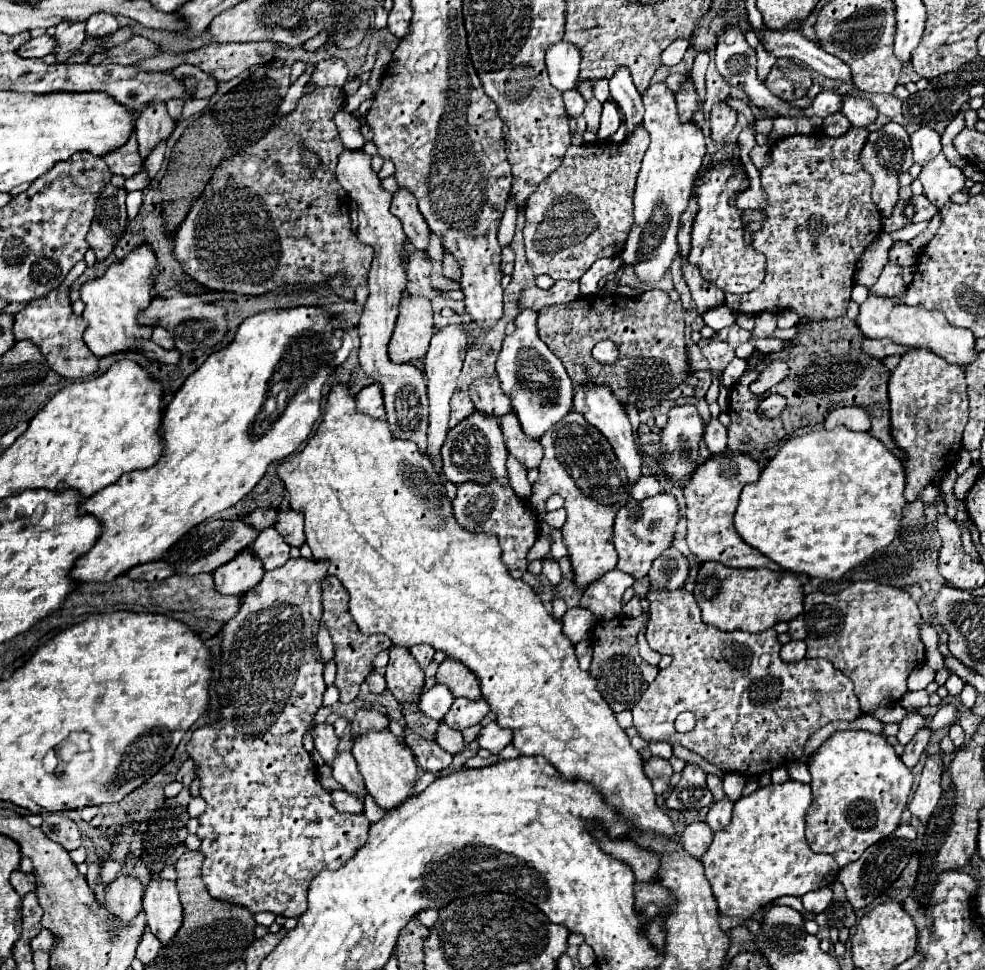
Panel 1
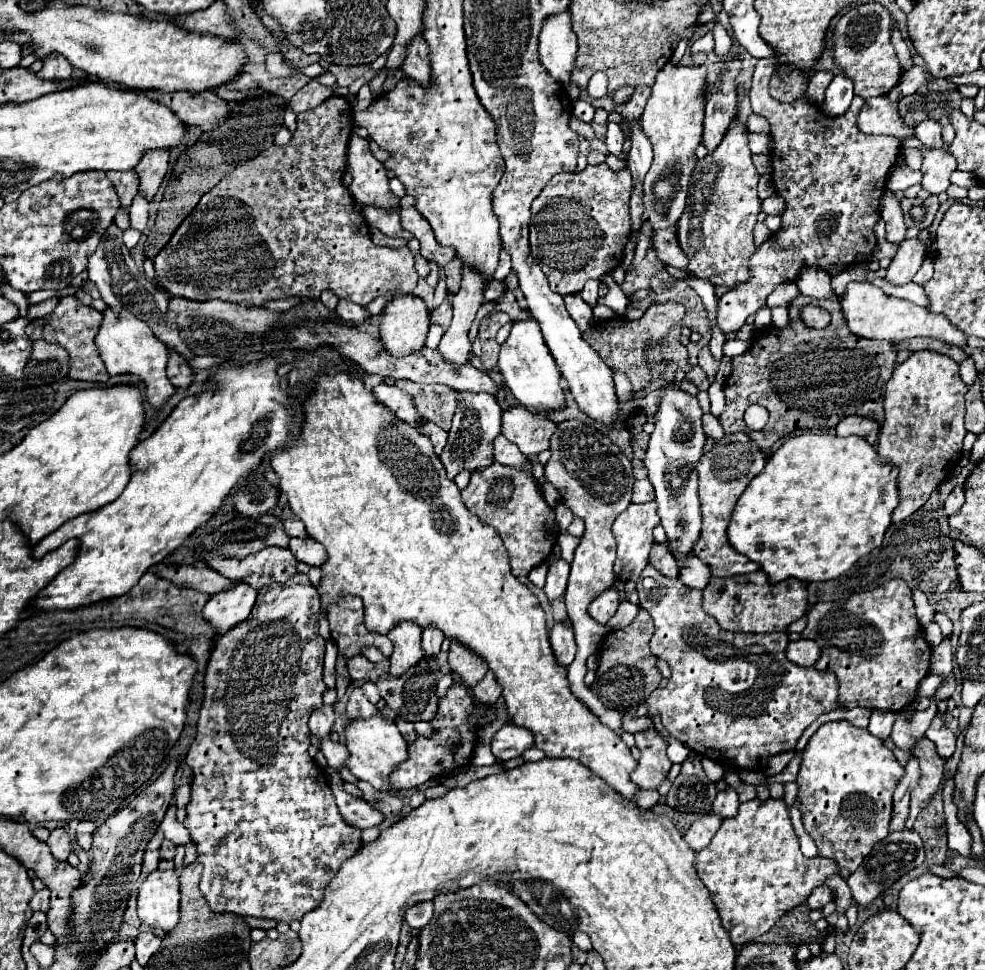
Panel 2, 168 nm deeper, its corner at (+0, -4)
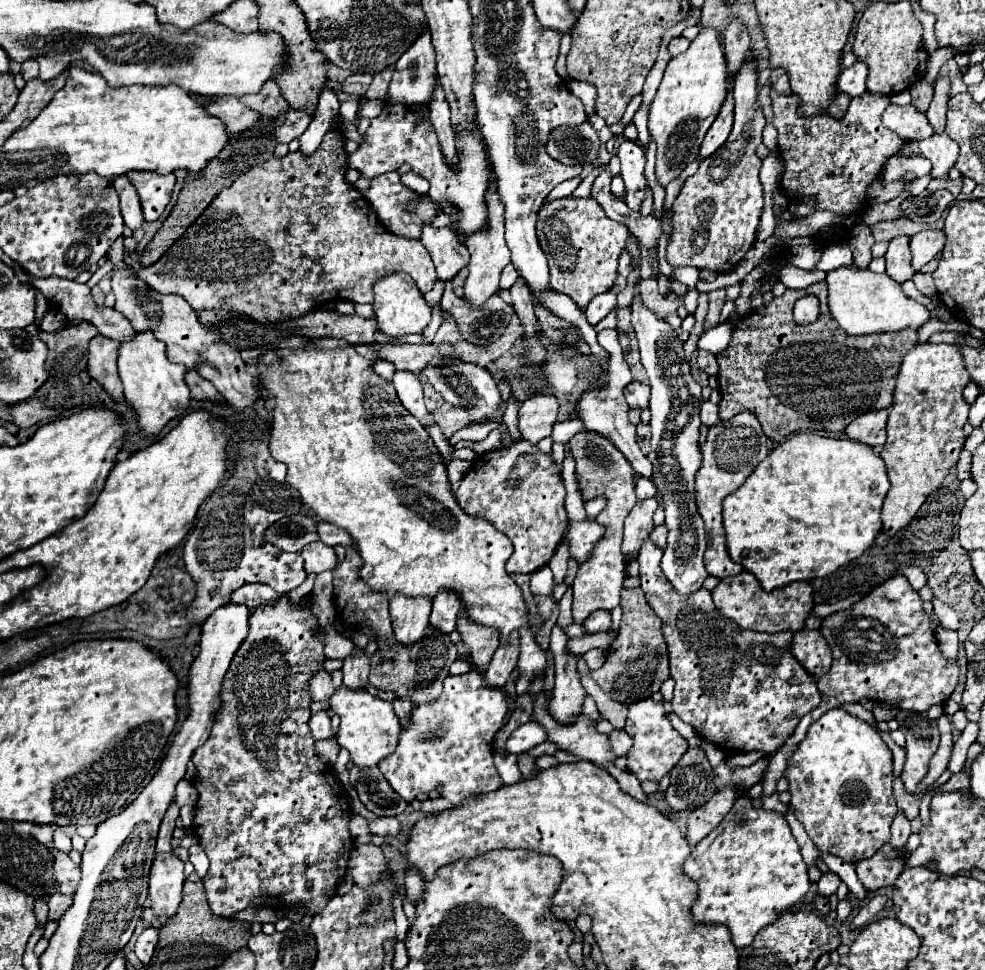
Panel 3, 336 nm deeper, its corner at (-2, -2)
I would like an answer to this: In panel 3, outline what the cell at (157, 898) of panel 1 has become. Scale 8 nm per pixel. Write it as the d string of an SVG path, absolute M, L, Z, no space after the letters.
M162 853L154 857L148 885L148 899L152 901L150 909L154 911L154 915L164 919L176 915L182 901L184 879L184 863L172 853Z

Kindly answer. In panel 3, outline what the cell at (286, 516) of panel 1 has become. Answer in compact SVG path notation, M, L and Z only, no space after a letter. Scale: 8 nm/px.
M314 541L310 545L306 545L300 551L304 563L306 563L306 573L322 573L328 569L336 567L336 553L332 547L322 545L320 541Z

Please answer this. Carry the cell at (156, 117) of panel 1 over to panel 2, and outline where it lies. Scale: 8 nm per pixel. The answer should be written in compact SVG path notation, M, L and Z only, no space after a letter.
M166 149L148 151L144 159L134 167L134 173L140 179L140 195L152 201L162 179L166 177L166 171L168 171L168 151Z

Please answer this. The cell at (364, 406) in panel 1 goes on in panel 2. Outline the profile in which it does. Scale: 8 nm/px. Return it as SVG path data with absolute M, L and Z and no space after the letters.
M382 381L378 387L374 387L374 395L378 397L380 403L390 407L396 417L410 423L412 427L418 429L420 423L424 421L422 415L418 415L418 409L416 409L416 403L414 403L412 395L406 393L404 389L398 389L396 385L388 385L388 383Z

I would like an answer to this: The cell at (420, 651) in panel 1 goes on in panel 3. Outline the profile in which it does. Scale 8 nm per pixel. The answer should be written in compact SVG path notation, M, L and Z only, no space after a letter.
M438 593L432 601L432 615L430 615L430 625L442 633L452 633L456 629L456 619L458 619L458 597L454 593Z

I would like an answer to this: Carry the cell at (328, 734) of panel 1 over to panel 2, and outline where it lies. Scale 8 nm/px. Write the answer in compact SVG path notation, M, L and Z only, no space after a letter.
M322 705L320 709L312 711L312 715L310 715L310 731L318 739L326 737L332 731L332 725L334 725L334 709L332 707Z

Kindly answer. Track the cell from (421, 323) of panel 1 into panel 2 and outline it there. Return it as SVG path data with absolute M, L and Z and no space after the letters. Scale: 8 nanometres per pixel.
M398 293L382 311L380 339L390 355L410 355L424 347L428 327L430 311L426 303L412 293Z

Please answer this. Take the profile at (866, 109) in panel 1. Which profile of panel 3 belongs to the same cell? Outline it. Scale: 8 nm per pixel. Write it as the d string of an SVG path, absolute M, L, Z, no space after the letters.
M890 103L882 113L882 123L890 131L900 135L904 141L912 141L912 139L920 141L920 139L934 135L934 131L930 129L930 123L926 121L926 115L914 109L912 105L898 107Z

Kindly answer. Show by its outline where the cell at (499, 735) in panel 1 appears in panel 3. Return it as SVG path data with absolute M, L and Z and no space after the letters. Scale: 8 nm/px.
M528 721L524 725L520 725L506 741L506 751L508 753L524 753L536 745L540 745L542 741L546 741L546 731L542 729L542 725L538 725L536 721Z

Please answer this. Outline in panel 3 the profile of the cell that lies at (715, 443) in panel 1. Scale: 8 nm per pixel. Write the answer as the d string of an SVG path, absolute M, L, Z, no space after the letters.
M704 401L704 403L702 403L702 409L700 409L700 419L702 419L702 423L704 423L706 427L718 425L718 421L720 421L720 417L718 417L718 407L712 405L710 401Z

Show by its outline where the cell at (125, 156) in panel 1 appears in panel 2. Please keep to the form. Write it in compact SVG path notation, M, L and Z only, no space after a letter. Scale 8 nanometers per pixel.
M108 171L106 177L114 183L116 191L118 191L118 197L120 197L120 207L128 213L130 205L132 205L132 199L134 195L138 193L138 177L134 171Z

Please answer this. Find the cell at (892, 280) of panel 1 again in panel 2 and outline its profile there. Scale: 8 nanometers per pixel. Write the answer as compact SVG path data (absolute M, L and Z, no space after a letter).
M918 237L906 239L898 247L898 253L894 255L894 261L888 267L886 279L894 285L910 283L912 277L916 275L916 271L920 269L924 257L926 257L926 247L920 243L920 239Z

